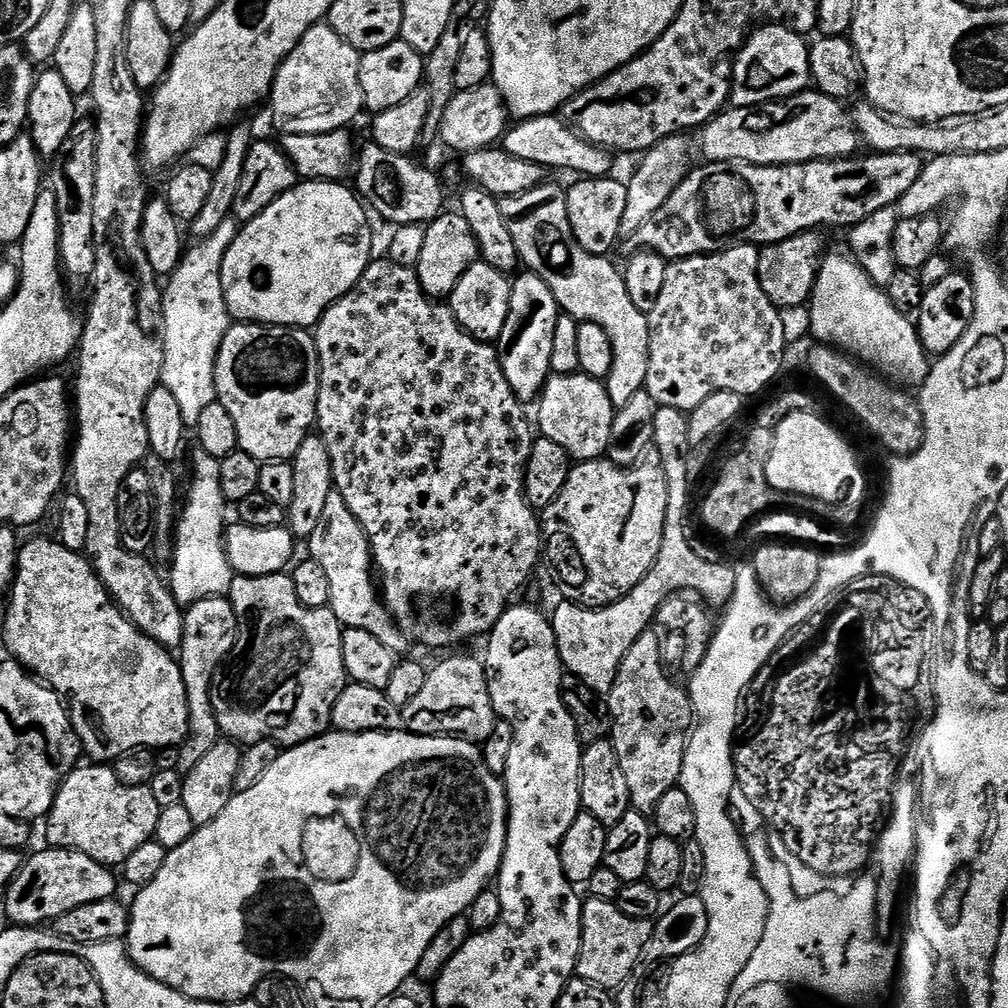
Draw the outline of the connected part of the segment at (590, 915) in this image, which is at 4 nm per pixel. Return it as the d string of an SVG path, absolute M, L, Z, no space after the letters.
M610 900L583 901L582 942L576 963L576 976L579 979L596 984L605 990L620 988L632 976L636 963L648 950L652 937L653 921L630 918L618 910L615 902Z

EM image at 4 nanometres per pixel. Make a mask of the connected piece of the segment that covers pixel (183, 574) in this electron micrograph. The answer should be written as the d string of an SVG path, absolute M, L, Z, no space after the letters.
M193 451L192 481L188 484L188 497L183 497L182 511L174 529L174 547L170 567L170 587L181 606L202 602L202 598L227 596L232 589L234 573L224 549L226 501L220 481L220 462L210 454Z

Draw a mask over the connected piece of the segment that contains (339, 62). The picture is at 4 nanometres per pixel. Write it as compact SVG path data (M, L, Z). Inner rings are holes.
M327 22L314 25L294 46L294 50L280 63L276 71L276 77L272 83L270 101L272 100L272 124L280 131L280 134L318 134L319 132L339 132L349 127L348 123L359 112L365 111L362 98L362 82L360 81L361 53L350 46Z

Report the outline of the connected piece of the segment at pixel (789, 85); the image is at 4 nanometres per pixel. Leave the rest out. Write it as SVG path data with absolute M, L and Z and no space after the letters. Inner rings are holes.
M764 22L753 27L732 62L731 103L737 108L749 108L805 91L812 71L808 61L810 44L804 40L807 39L795 27L784 22Z

